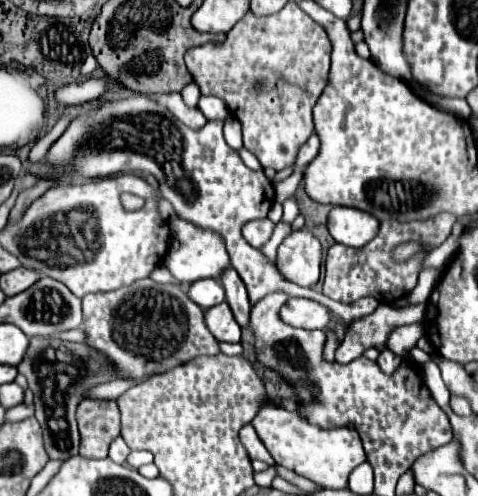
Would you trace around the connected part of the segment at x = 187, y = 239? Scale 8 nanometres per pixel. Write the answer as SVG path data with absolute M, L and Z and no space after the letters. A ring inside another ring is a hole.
M178 217L170 221L170 229L172 229L174 239L180 243L180 247L164 257L164 265L174 275L174 279L180 279L180 283L188 285L188 283L194 283L194 281L206 279L206 277L218 279L222 275L222 271L230 269L230 257L226 253L222 237L216 231L202 229L194 223L178 219Z

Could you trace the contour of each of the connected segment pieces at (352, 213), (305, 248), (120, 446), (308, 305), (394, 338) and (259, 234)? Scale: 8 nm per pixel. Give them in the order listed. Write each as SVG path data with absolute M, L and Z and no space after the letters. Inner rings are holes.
M334 207L328 215L328 231L336 239L336 243L348 247L364 247L378 235L378 219L374 219L366 211L358 211L352 207Z
M306 227L292 231L282 245L278 247L278 269L284 279L300 285L312 287L320 277L320 259L322 245L314 231L306 231Z
M116 437L116 439L112 441L112 445L110 445L108 457L110 457L112 461L116 461L116 463L126 463L128 453L130 453L130 449L128 449L128 445L124 443L124 439L122 439L122 437Z
M290 299L280 309L280 317L288 325L302 329L326 329L330 323L330 311L312 299Z
M420 323L402 325L402 327L392 329L392 333L388 335L386 347L388 347L390 351L394 351L396 355L402 355L402 353L410 351L422 335L424 335L424 329L422 329L422 325L420 325Z
M266 217L266 219L256 219L256 221L248 221L244 227L242 227L242 235L244 239L252 245L252 247L262 247L270 235L274 231L274 223Z

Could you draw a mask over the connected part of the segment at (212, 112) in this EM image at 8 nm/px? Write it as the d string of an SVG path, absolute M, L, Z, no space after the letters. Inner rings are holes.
M200 97L198 101L198 109L204 113L206 119L214 121L224 121L228 117L228 107L222 103L222 99L218 97Z

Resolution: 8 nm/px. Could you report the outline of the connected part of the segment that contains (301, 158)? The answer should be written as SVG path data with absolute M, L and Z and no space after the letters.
M312 135L312 137L300 147L298 159L296 159L296 167L300 167L300 169L308 167L308 163L318 155L318 151L320 151L320 139L318 139L318 135Z

